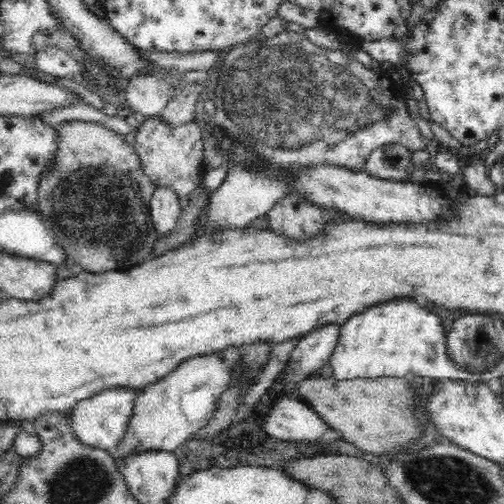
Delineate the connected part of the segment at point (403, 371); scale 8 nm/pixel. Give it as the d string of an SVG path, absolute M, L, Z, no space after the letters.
M390 300L352 316L341 326L340 337L330 358L333 377L336 380L354 378L380 378L392 376L398 379L410 376L428 376L432 379L478 381L489 379L460 369L448 357L446 335L440 318L412 300Z

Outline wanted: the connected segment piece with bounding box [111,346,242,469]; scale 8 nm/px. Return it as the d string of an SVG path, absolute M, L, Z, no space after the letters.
M234 346L220 351L186 360L162 380L138 390L124 440L111 451L118 469L122 460L130 458L134 452L173 452L210 422L221 394L229 387L232 371L242 363L241 348Z

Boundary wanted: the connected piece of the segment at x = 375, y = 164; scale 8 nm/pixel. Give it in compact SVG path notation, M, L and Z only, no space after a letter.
M400 143L384 144L369 154L364 168L370 176L379 179L408 180L416 169L411 156L412 152Z

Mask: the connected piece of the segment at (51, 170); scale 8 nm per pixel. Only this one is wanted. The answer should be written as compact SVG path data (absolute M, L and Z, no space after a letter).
M68 121L60 124L58 127L58 154L56 160L54 160L52 166L48 166L42 172L40 182L38 182L38 211L40 211L42 219L45 220L47 226L58 238L58 244L66 251L66 256L72 258L76 264L80 264L84 271L91 273L126 271L150 258L154 242L159 238L159 234L156 232L154 223L152 223L152 219L150 218L150 198L152 198L155 188L156 185L152 183L152 180L146 176L144 169L142 169L142 163L140 163L136 149L124 141L123 135L119 135L100 123Z

